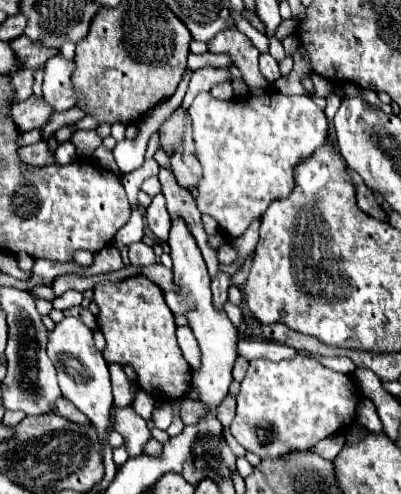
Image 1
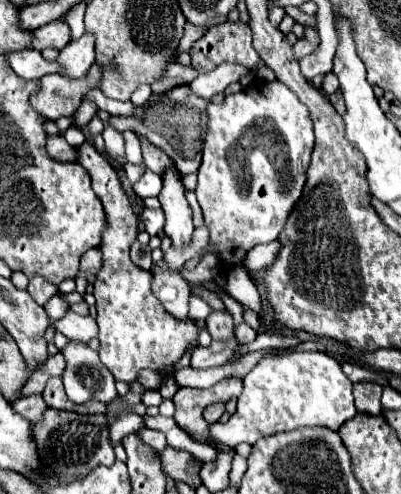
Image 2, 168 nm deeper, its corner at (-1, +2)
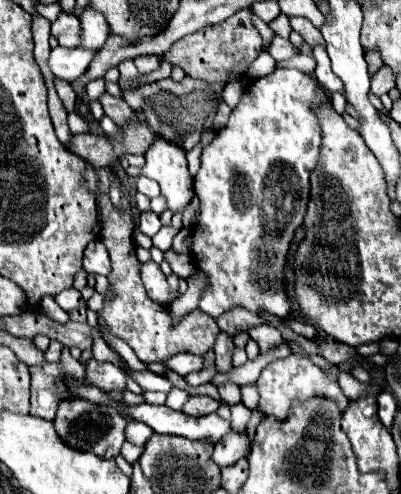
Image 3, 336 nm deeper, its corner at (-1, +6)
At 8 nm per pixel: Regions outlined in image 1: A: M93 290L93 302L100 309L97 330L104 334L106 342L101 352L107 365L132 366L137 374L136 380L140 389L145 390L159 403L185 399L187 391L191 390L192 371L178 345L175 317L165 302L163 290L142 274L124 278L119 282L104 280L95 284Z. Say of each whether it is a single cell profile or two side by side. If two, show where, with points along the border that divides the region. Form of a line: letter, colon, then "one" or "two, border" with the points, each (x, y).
A: one

